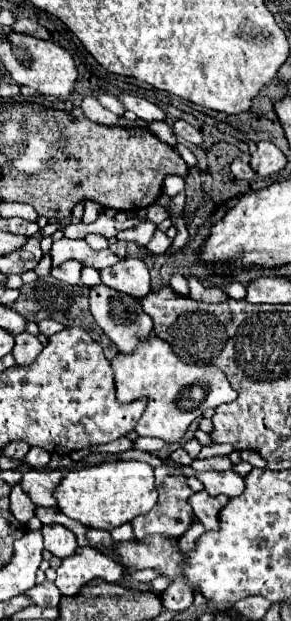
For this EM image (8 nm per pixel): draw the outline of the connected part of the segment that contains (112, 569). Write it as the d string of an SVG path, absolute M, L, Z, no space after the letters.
M79 546L75 554L65 558L57 568L55 586L63 596L75 596L79 594L81 586L85 586L93 578L119 582L123 578L123 566L97 548Z

